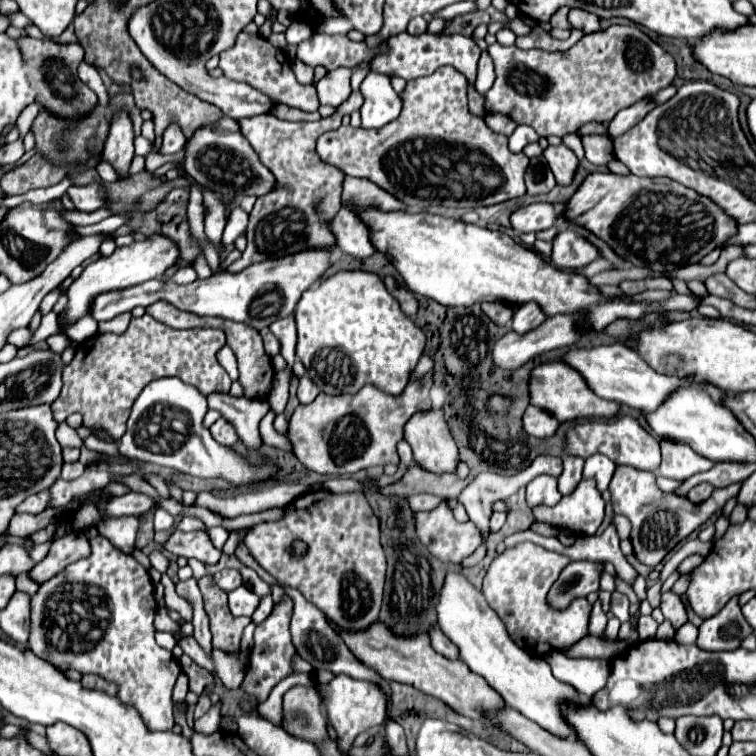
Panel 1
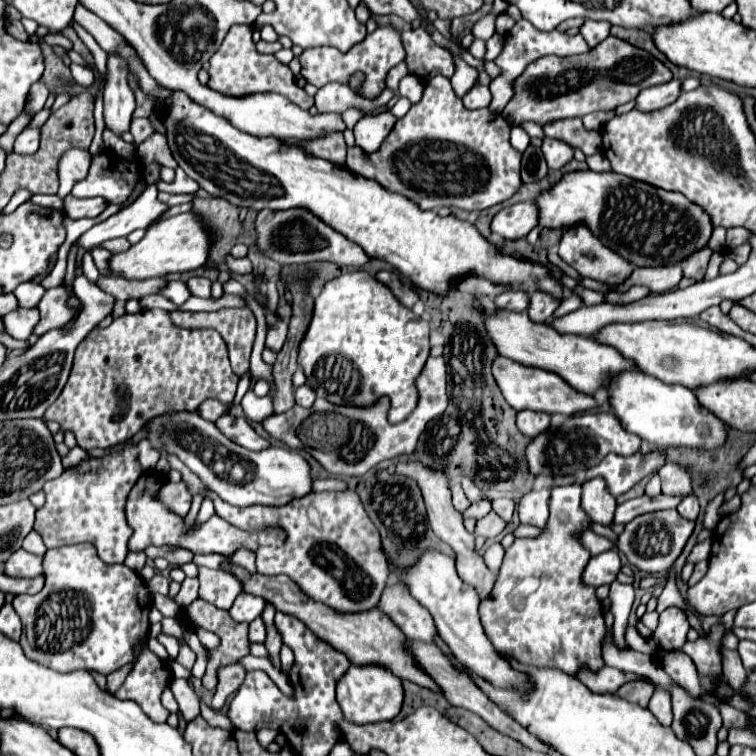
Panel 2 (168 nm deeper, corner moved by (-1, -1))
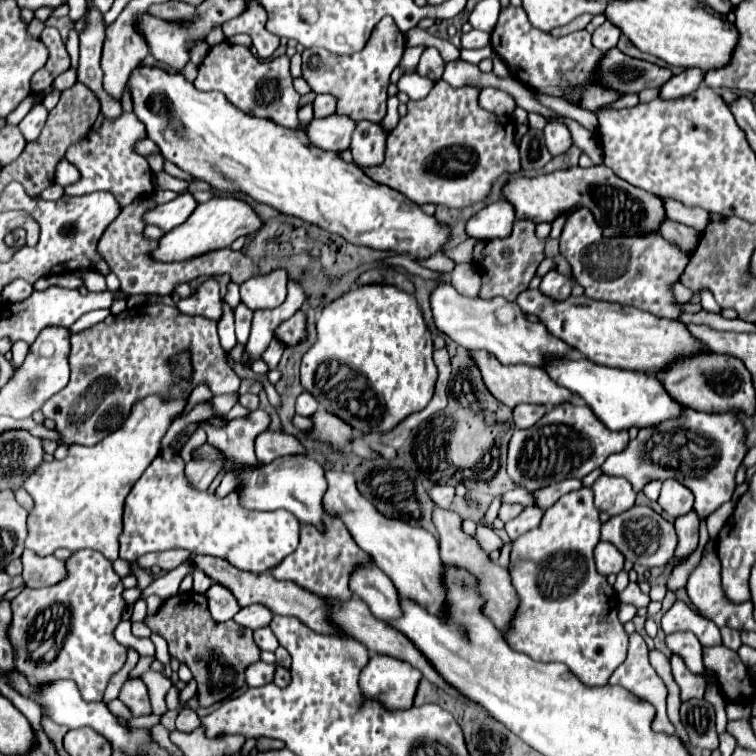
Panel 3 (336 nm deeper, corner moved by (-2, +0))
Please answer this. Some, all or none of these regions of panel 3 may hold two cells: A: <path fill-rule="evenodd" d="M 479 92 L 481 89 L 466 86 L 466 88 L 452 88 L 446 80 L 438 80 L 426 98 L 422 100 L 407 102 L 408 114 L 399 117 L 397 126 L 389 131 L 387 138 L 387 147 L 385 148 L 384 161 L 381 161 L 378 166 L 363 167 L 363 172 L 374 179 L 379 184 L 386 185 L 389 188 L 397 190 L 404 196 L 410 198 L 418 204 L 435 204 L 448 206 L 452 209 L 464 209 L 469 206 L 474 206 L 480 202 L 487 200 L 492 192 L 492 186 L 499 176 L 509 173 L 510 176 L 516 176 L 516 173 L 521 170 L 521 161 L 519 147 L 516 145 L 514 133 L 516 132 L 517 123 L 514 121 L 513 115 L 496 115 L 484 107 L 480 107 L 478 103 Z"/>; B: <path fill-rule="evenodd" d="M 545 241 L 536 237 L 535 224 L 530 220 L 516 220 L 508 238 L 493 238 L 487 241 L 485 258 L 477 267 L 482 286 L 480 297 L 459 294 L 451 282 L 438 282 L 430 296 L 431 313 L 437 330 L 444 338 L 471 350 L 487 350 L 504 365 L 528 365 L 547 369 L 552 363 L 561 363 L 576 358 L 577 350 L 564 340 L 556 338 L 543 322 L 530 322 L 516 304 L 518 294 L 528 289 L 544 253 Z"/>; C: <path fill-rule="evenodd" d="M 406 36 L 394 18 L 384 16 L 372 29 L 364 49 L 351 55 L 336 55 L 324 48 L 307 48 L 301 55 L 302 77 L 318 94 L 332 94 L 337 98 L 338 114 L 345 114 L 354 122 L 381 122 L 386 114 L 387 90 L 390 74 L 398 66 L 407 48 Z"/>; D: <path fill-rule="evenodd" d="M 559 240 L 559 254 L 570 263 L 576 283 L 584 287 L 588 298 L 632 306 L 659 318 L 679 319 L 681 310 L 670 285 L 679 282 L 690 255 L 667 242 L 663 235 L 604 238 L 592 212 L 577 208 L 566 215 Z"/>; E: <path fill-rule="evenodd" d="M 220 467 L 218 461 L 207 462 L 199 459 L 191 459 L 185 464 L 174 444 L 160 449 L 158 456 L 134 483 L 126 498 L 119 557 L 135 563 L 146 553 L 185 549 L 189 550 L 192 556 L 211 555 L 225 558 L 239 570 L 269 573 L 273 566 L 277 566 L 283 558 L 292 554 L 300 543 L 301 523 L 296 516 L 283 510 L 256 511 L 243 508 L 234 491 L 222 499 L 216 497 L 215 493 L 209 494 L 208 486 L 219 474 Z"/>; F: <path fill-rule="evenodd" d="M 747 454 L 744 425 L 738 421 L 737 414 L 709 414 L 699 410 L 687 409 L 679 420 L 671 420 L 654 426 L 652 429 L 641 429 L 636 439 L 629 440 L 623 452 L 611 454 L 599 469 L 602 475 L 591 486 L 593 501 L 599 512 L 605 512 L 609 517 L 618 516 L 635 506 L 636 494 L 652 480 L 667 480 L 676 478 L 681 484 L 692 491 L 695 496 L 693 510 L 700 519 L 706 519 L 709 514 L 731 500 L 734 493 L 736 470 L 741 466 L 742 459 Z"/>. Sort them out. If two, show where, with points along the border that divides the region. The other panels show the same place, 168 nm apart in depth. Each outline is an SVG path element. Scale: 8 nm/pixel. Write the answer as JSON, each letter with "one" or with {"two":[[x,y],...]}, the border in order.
{"A":"one","B":{"two":[[480,297],[501,296],[514,301]]},"C":"one","D":"one","E":{"two":[[185,464],[183,470],[185,479],[194,488],[206,491]]},"F":{"two":[[603,473],[623,477],[636,493]]}}

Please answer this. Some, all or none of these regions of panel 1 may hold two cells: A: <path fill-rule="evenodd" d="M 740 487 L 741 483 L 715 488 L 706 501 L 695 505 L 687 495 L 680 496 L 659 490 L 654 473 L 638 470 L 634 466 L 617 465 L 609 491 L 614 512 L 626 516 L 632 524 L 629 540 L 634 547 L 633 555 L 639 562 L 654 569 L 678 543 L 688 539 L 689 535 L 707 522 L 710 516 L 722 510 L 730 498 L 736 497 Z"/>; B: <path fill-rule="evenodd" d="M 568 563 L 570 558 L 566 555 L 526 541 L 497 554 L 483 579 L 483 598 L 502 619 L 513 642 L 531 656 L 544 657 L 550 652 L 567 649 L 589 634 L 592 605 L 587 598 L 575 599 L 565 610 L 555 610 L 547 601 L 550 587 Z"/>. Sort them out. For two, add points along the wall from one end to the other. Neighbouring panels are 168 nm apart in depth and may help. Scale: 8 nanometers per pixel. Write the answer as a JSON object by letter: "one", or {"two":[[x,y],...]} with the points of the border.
{"A":"one","B":"one"}

